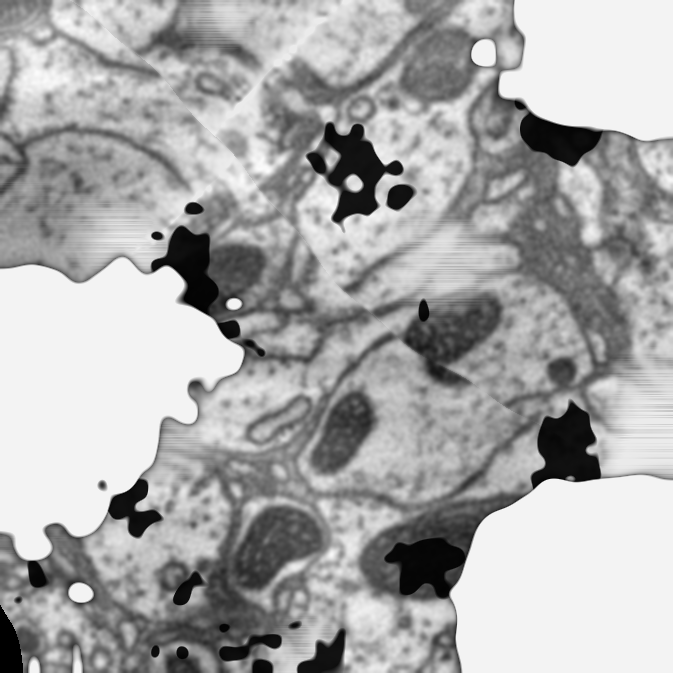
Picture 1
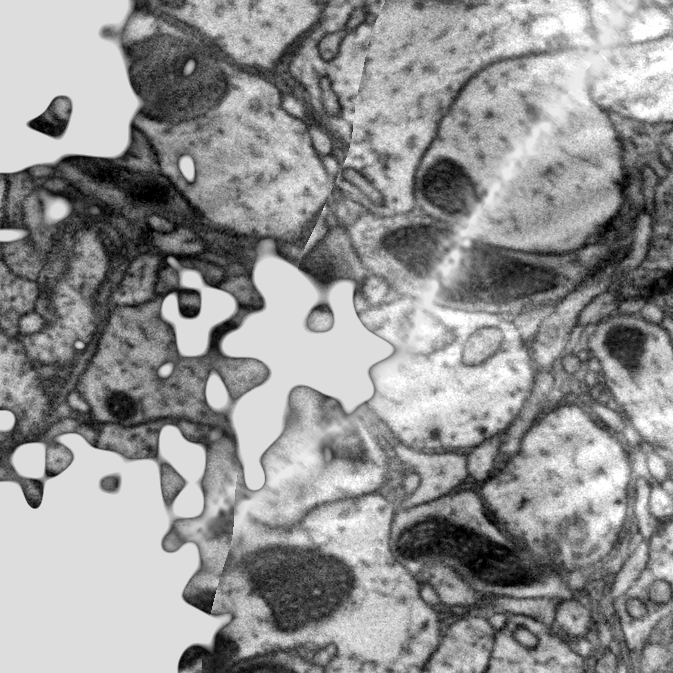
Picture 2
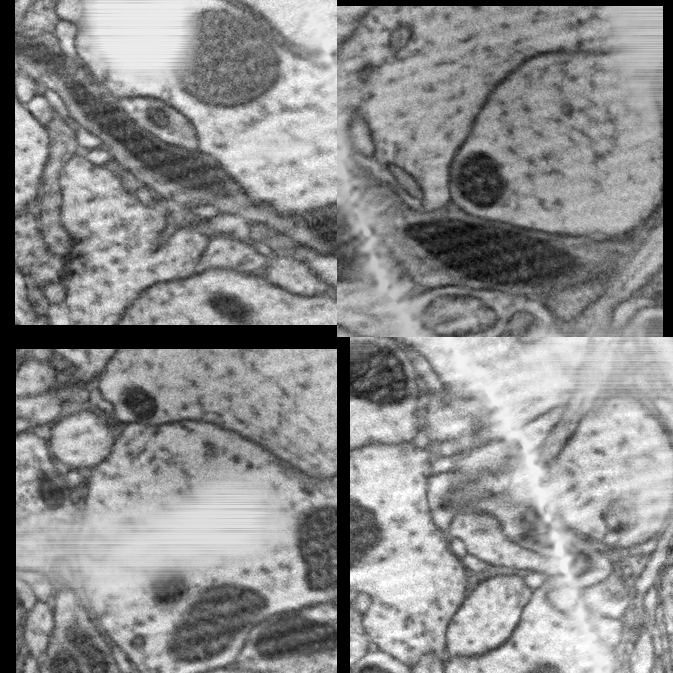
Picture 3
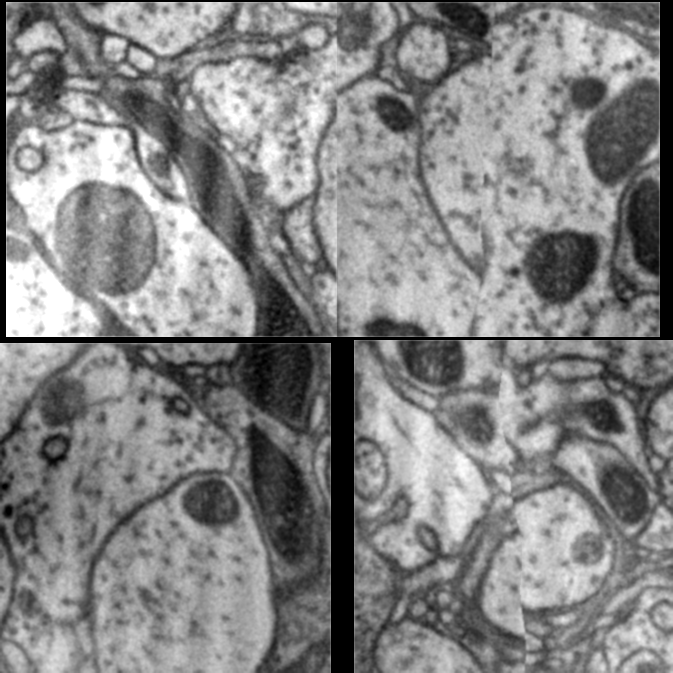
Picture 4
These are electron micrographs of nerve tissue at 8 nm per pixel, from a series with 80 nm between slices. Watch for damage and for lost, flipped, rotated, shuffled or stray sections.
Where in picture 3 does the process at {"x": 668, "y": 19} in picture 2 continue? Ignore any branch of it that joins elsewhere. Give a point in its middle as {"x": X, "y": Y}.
{"x": 572, "y": 144}

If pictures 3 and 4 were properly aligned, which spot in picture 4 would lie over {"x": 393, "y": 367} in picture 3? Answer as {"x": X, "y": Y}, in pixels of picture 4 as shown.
{"x": 432, "y": 378}

